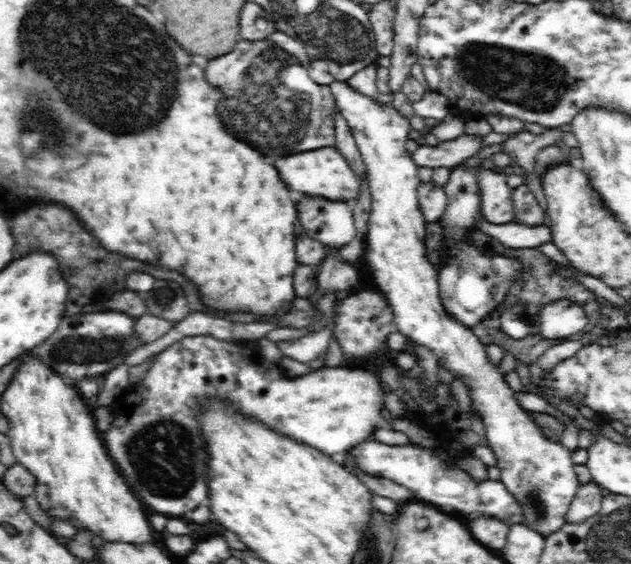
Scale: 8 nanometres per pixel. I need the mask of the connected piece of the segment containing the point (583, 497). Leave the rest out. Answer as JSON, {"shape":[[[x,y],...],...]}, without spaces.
{"shape":[[[593,480],[580,485],[573,503],[569,506],[566,524],[583,524],[587,518],[599,514],[604,498],[601,490],[603,487]]]}

